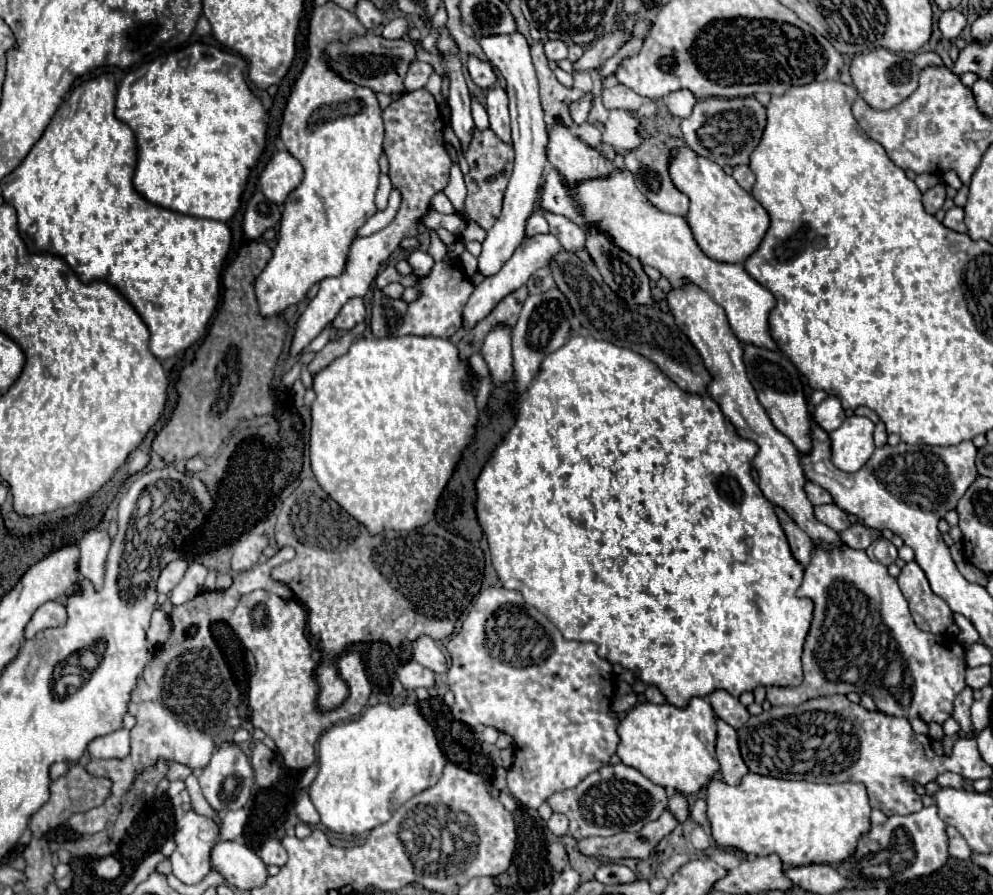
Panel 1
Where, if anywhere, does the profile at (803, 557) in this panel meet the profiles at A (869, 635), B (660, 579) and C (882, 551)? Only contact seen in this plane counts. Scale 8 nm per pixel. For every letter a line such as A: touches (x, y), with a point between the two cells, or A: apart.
A: touches (810, 556)
B: touches (786, 539)
C: apart

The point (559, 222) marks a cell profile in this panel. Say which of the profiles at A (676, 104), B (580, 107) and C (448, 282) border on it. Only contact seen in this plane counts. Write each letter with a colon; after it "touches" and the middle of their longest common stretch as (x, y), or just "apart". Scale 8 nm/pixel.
A: apart
B: apart
C: apart

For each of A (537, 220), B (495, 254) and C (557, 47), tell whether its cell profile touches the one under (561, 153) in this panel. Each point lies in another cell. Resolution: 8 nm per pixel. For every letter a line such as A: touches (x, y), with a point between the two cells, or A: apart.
A: apart
B: touches (545, 150)
C: apart

